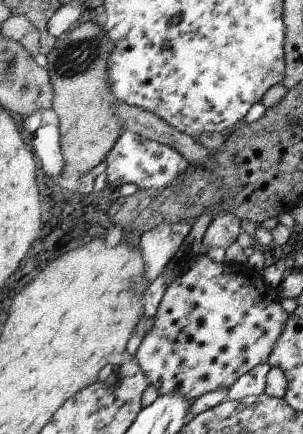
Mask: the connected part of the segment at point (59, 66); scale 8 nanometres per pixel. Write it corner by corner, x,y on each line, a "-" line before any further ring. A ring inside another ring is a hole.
93,20
59,38
53,50
46,55
49,58
46,68
55,86
52,109
59,117
60,148
65,162
61,178
80,178
89,173
89,168
96,167
107,158
124,132
114,113
113,102
118,100
111,94
107,75
107,58
110,58
113,50
114,42

